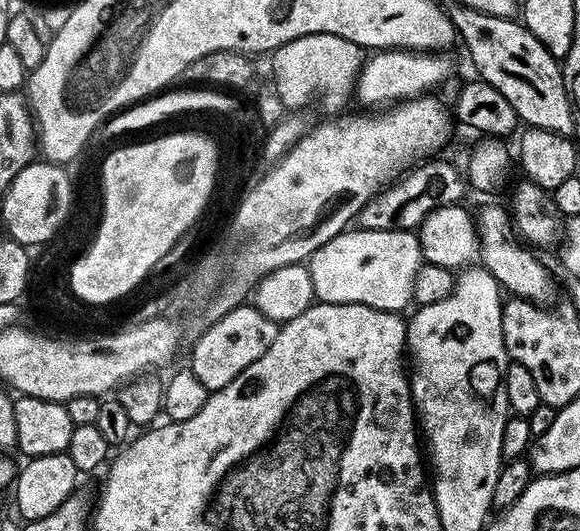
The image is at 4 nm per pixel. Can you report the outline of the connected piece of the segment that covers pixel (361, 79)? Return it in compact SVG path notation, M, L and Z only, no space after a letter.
M382 51L372 54L362 64L354 85L354 98L363 105L393 105L404 99L419 98L441 84L451 73L448 56L435 53Z

